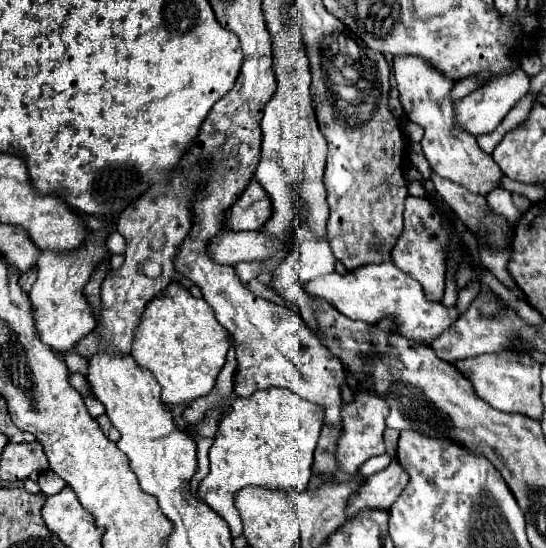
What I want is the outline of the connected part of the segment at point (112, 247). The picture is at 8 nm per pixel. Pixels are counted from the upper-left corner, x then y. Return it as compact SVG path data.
M113 231L109 234L106 239L106 245L111 254L124 254L126 249L126 242L123 236L117 232Z

